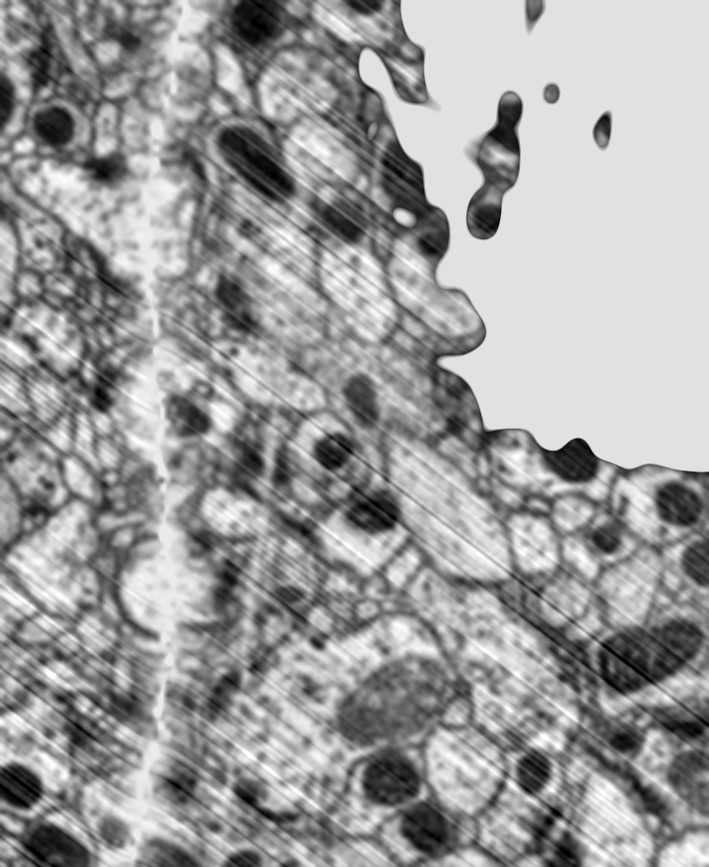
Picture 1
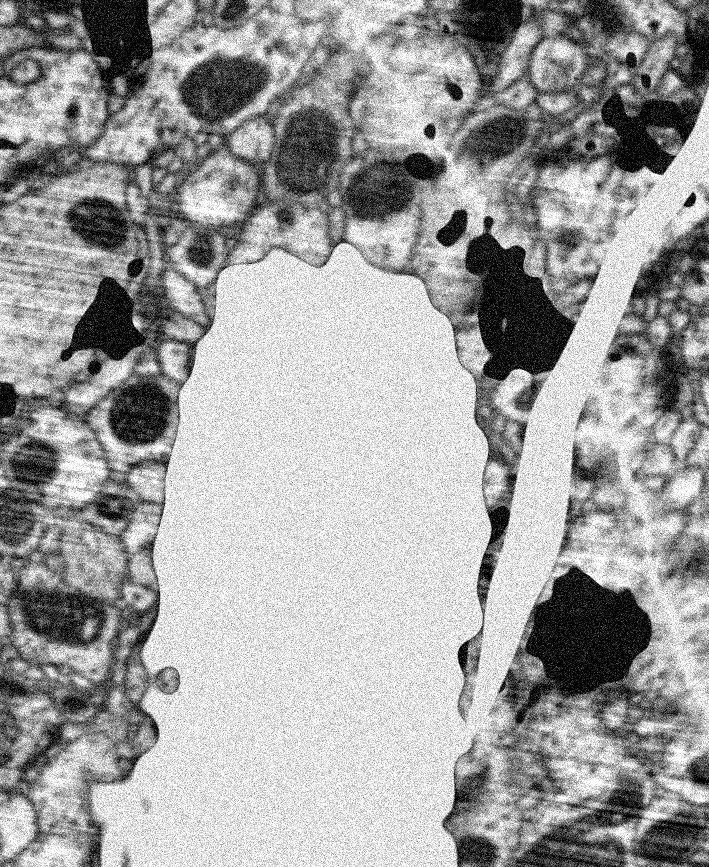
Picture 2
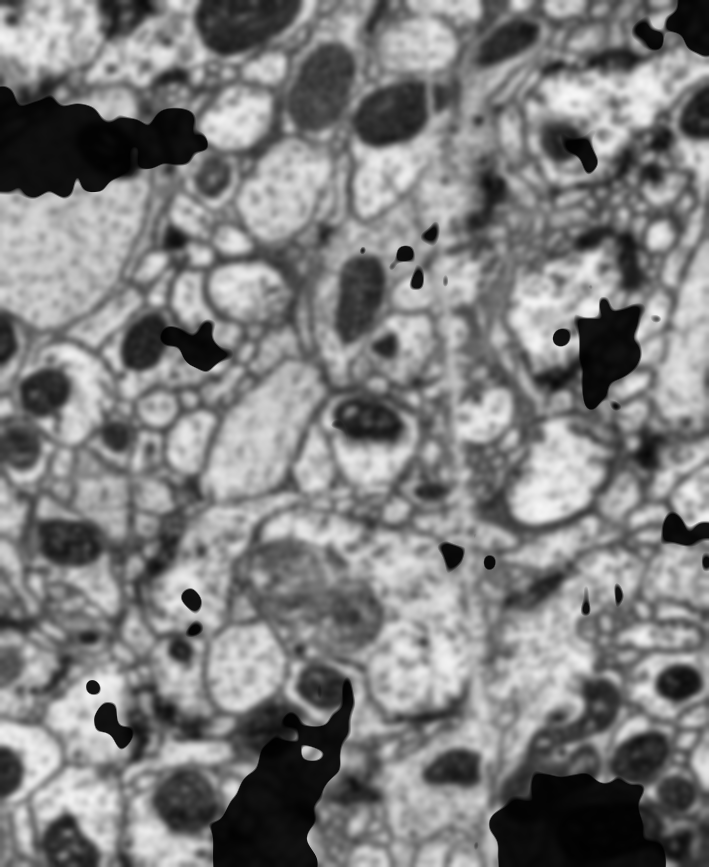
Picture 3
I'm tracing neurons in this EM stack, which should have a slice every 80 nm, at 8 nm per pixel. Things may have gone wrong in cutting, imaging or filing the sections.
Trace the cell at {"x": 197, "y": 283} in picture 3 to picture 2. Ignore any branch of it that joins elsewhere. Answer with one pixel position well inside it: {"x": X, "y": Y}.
{"x": 170, "y": 355}

